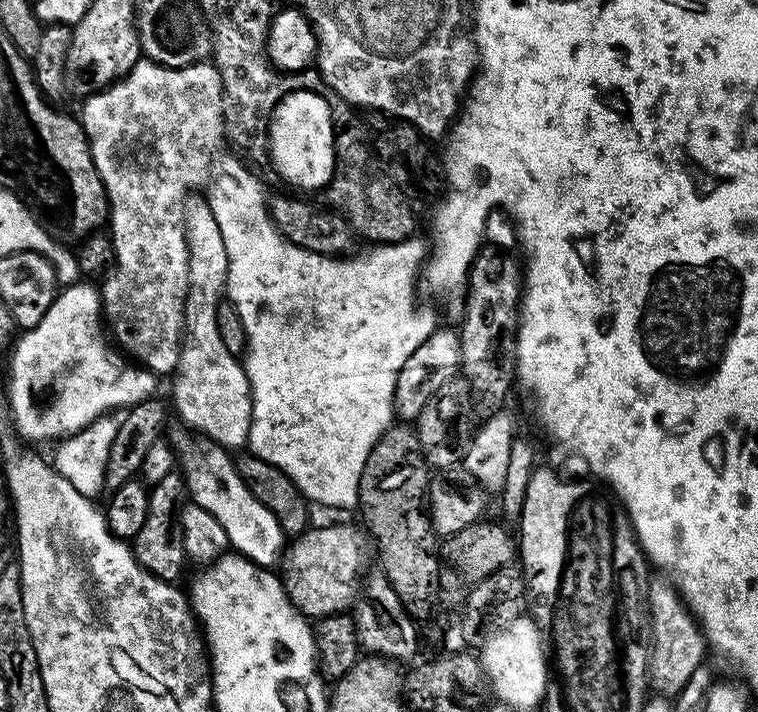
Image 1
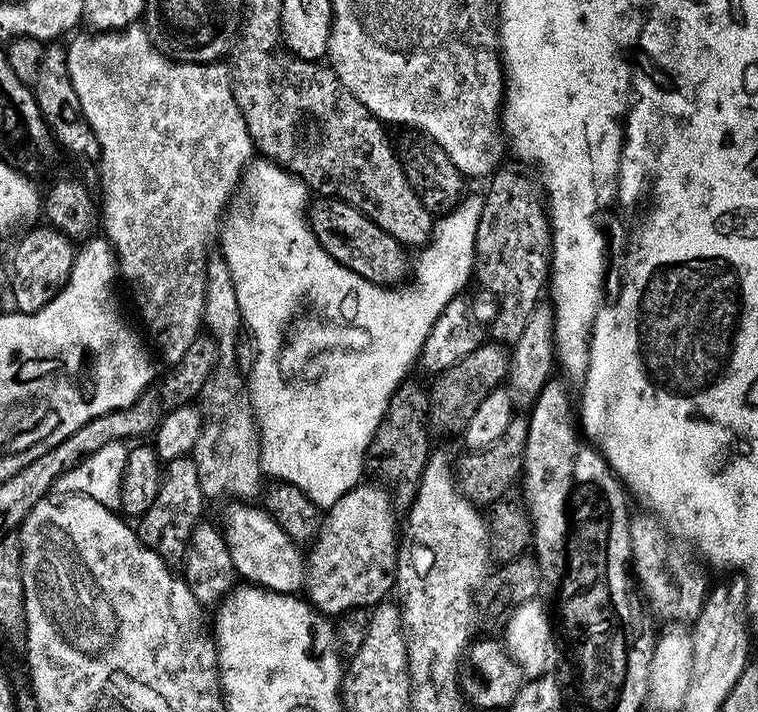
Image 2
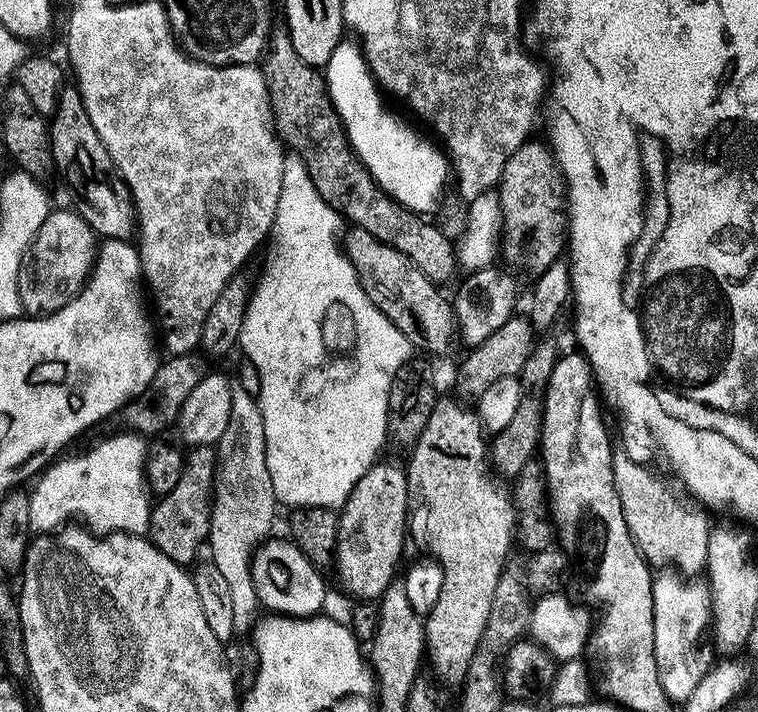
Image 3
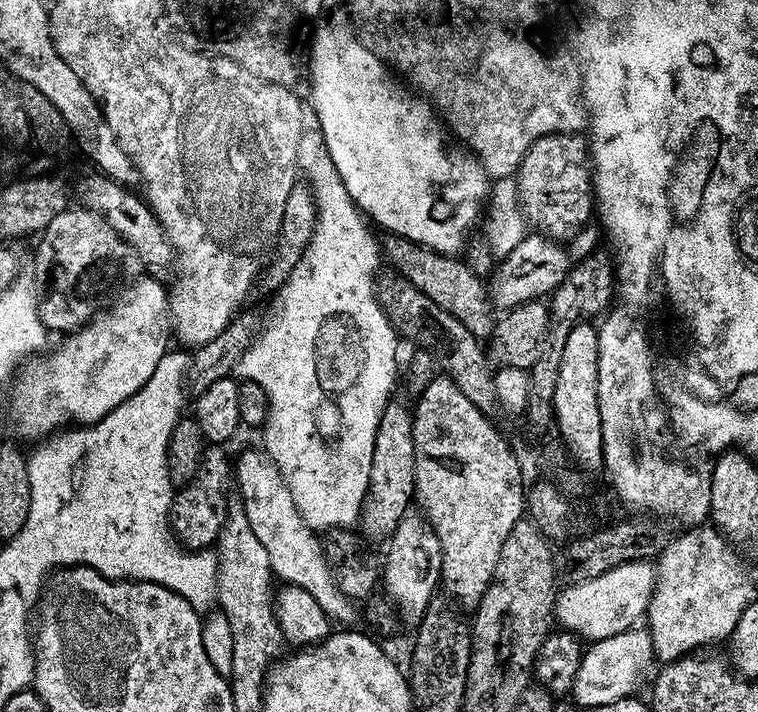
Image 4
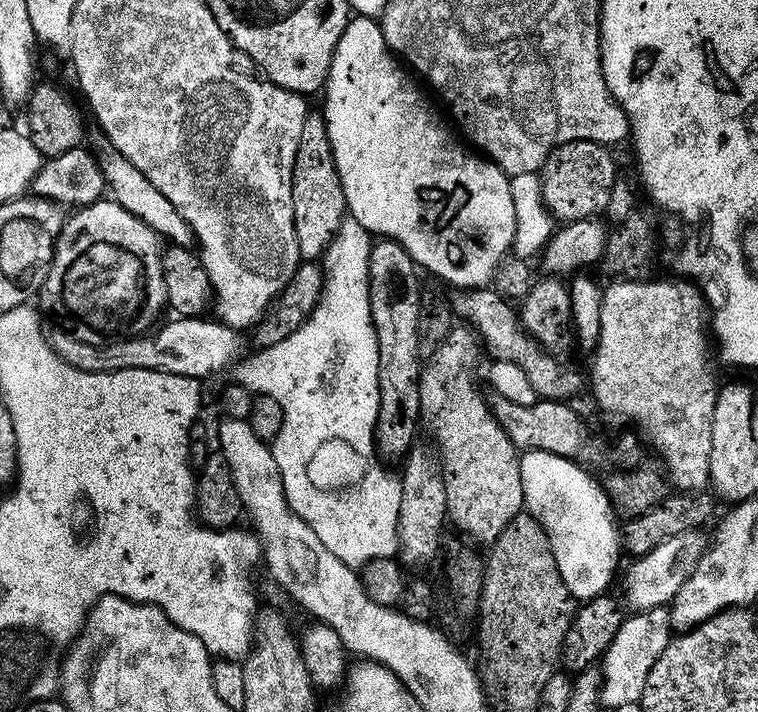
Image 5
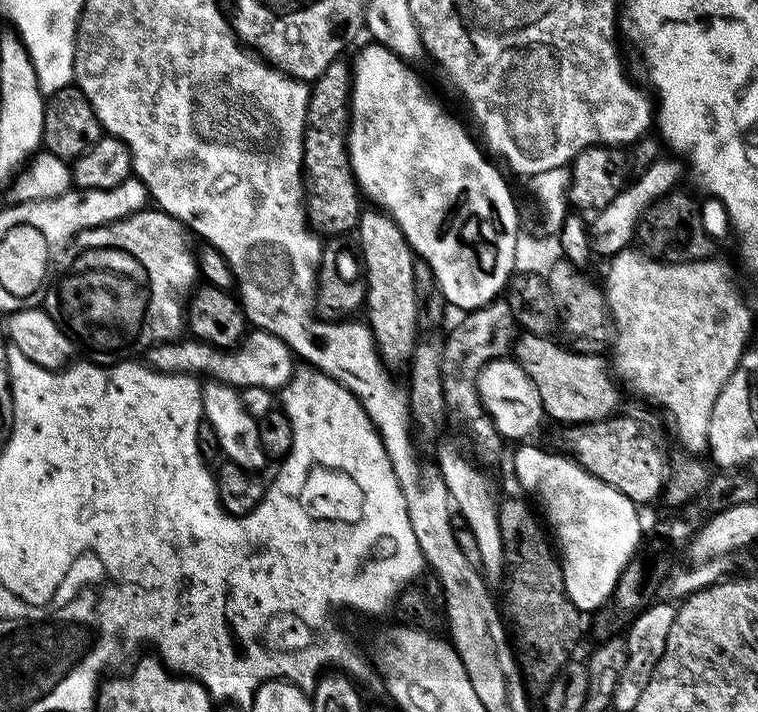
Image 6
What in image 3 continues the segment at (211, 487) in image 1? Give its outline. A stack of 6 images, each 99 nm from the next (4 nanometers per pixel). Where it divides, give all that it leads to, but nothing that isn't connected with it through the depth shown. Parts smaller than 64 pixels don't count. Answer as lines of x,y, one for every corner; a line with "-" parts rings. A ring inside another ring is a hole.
269,538
252,556
254,590
260,599
260,607
278,616
303,618
317,615
324,604
324,580
320,576
323,576
321,569
314,567
300,547
288,538

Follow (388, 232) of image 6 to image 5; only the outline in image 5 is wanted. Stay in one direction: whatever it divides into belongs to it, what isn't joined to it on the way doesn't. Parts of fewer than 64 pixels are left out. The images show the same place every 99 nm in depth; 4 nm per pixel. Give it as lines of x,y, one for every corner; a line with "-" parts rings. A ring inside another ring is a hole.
380,238
370,250
370,270
368,271
368,297
372,325
378,338
378,358
380,359
380,405
376,419
376,451
381,457
407,457
409,449
417,443
416,427
421,427
420,414
420,370
422,357
418,350
418,306
422,280
416,277
418,265
412,255
397,240

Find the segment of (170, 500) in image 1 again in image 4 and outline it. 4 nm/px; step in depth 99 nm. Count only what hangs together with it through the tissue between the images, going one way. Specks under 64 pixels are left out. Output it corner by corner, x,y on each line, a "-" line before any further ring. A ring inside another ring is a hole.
208,446
200,463
200,471
191,482
175,493
172,502
172,532
188,550
208,550
220,539
220,531
228,520
228,495
234,488
234,460
228,457
227,447

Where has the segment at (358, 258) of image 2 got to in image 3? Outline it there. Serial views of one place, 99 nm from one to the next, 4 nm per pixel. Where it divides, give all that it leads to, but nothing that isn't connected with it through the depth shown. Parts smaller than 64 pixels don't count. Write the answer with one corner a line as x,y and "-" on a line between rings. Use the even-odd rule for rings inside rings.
355,226
349,229
342,236
344,254
354,266
362,290
373,306
382,310
382,314
402,330
413,349
425,348
436,356
446,355
452,348
452,339
455,341
458,336
456,315
449,297
444,297
428,273
418,270
406,254
384,244
366,230

